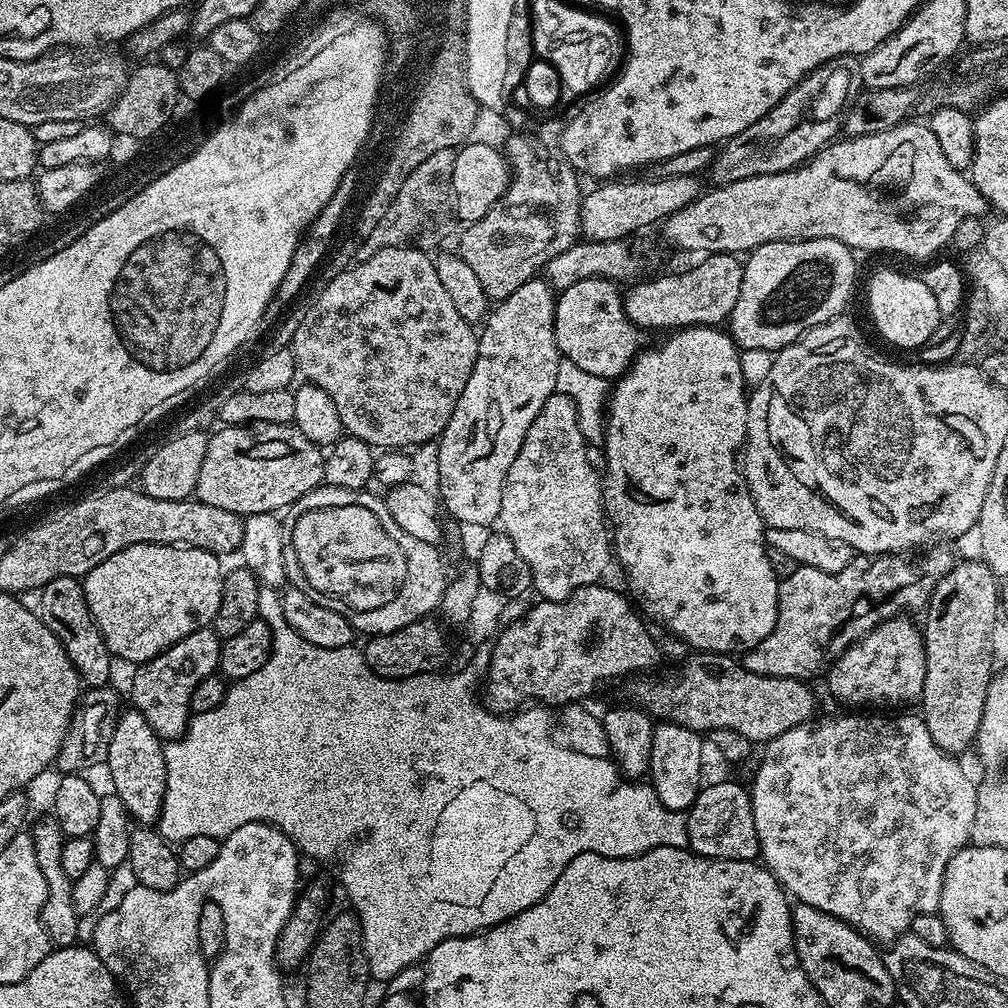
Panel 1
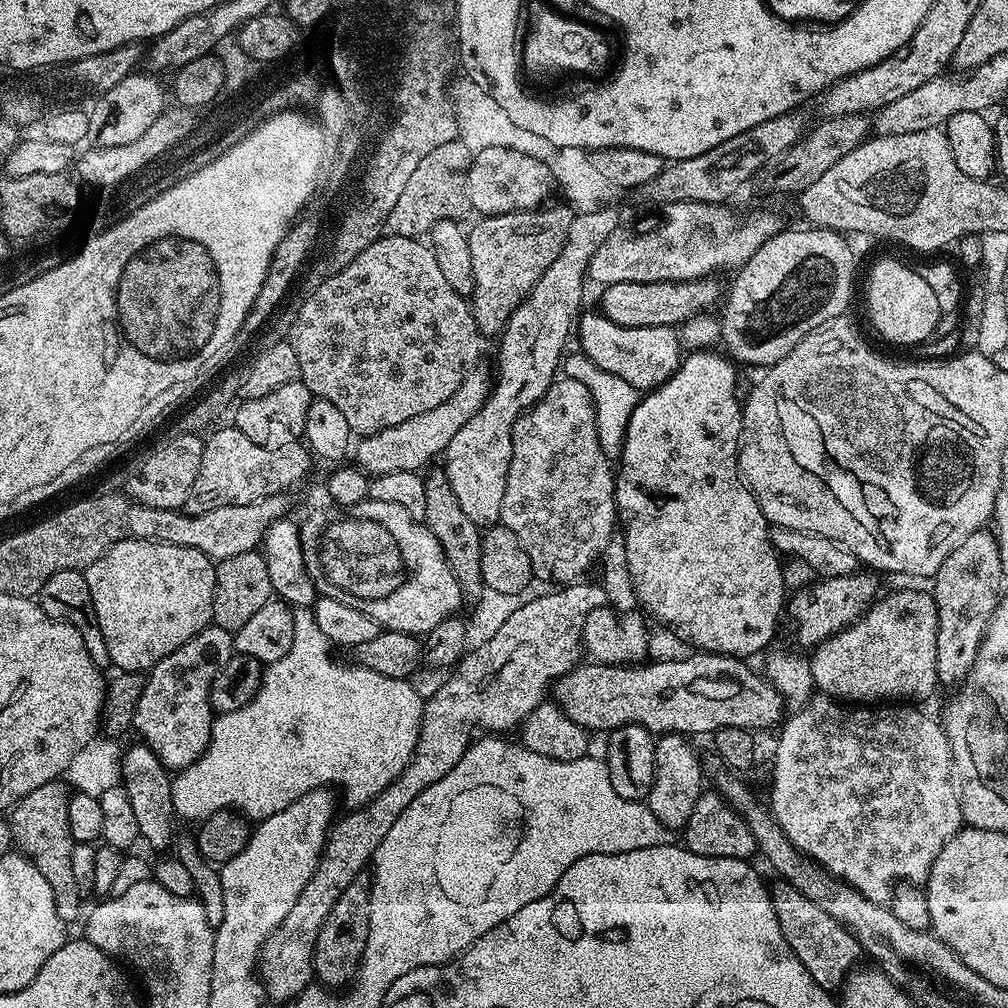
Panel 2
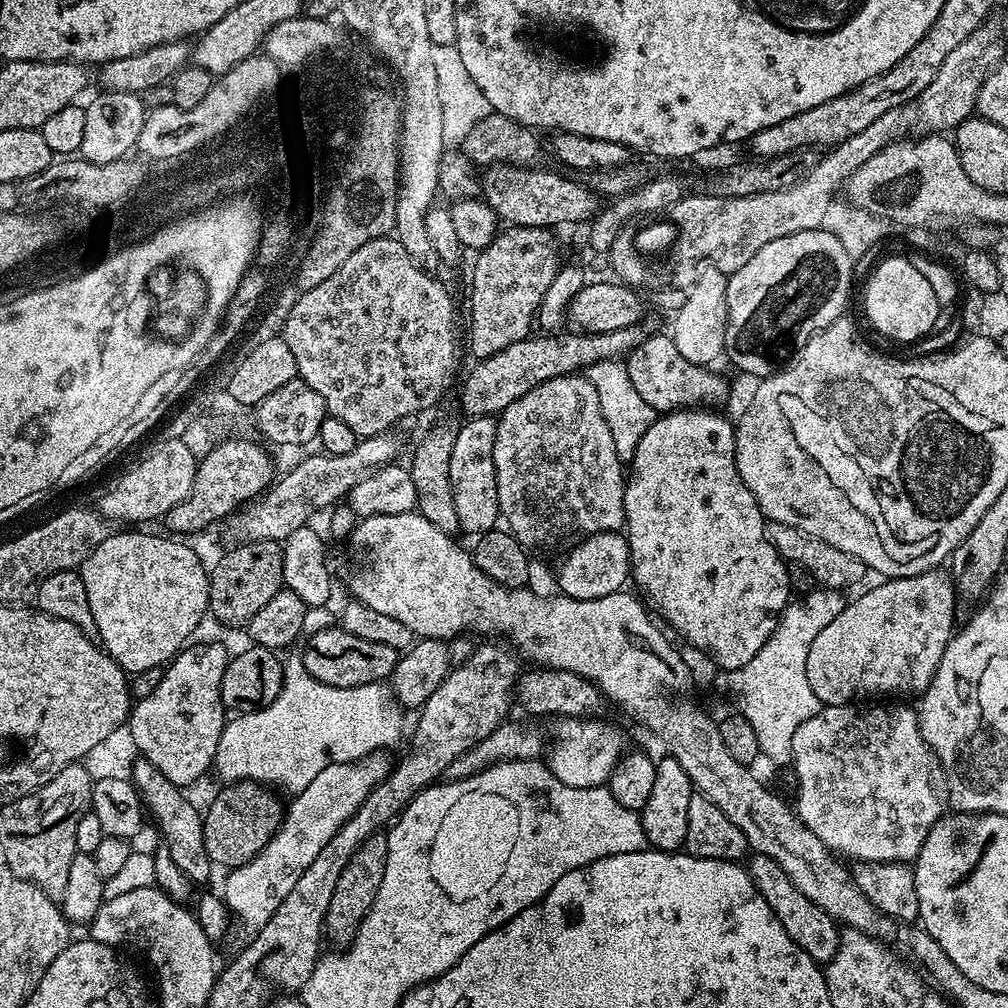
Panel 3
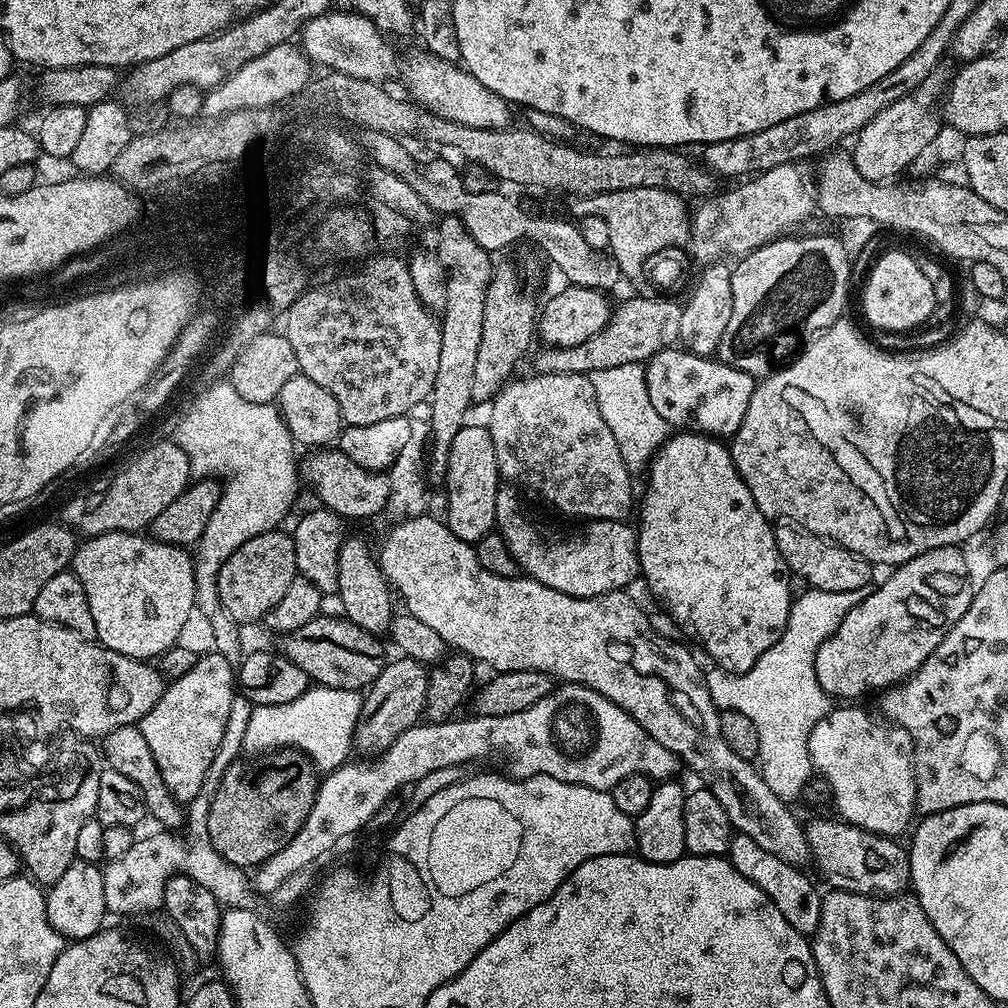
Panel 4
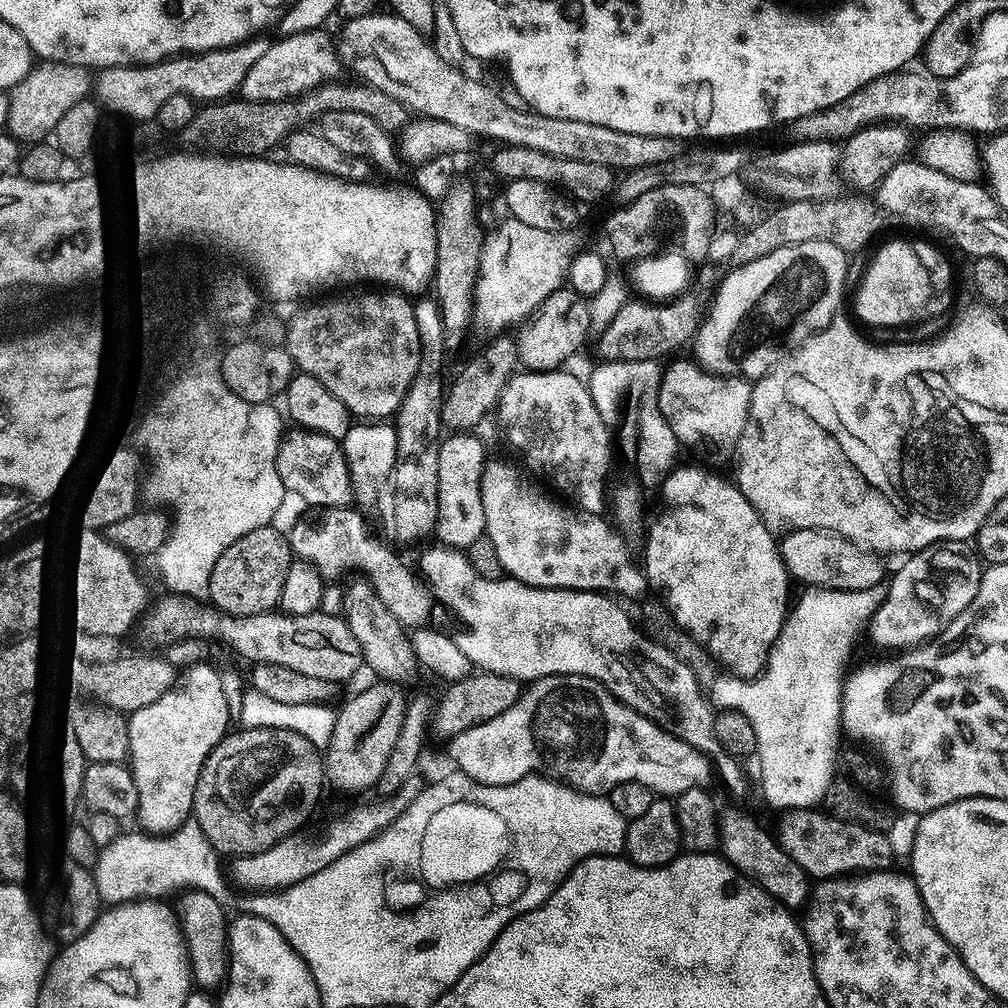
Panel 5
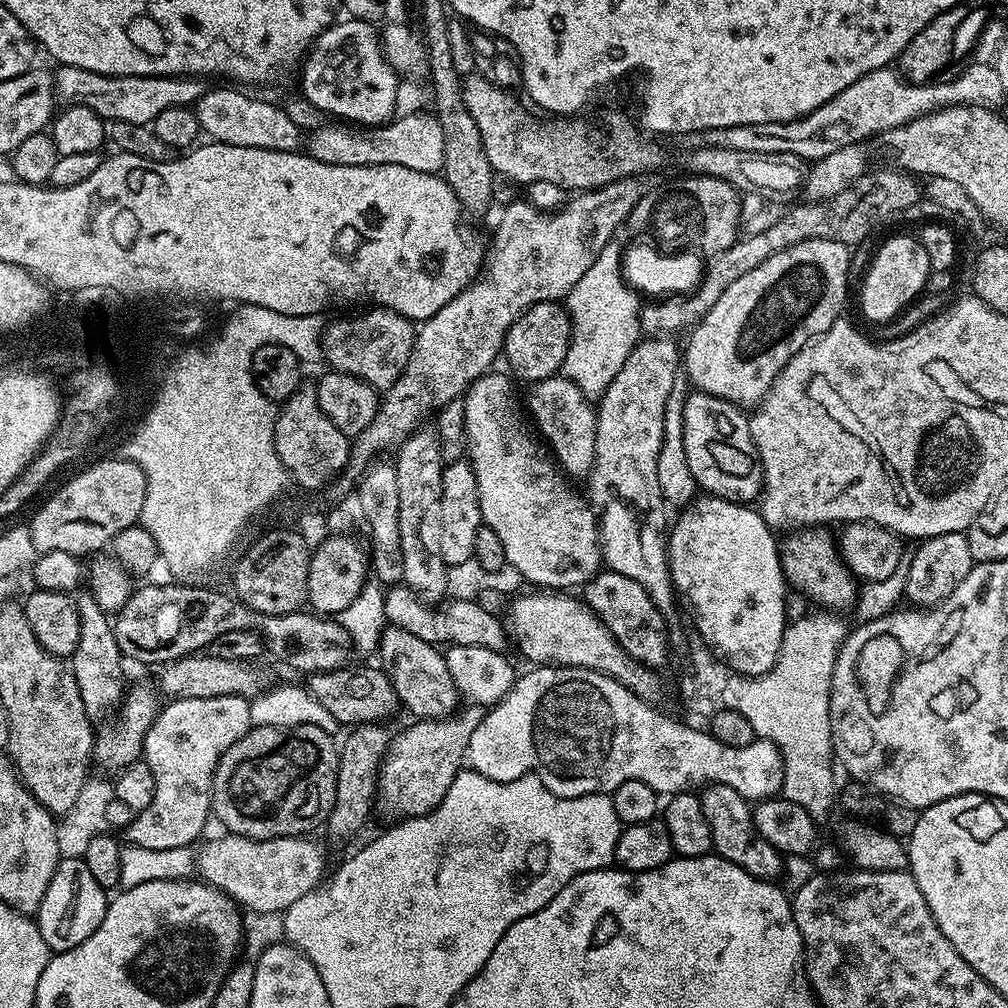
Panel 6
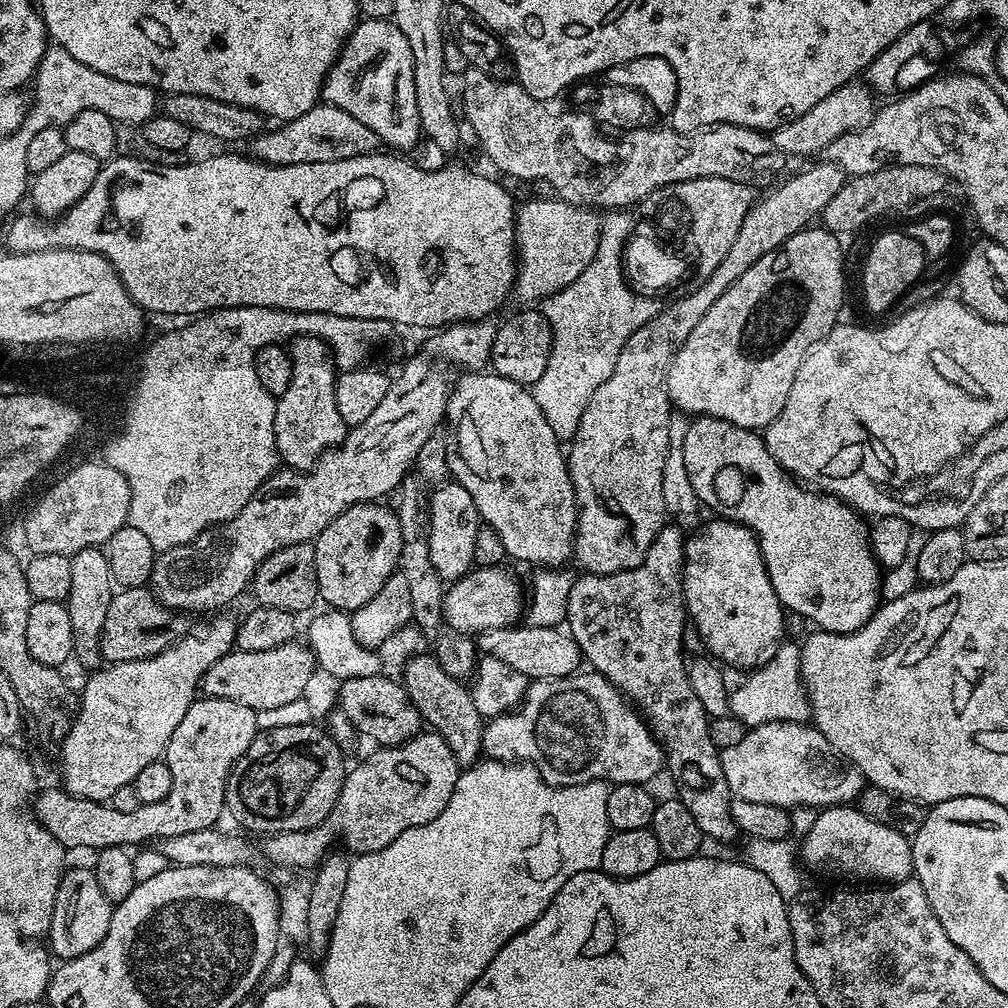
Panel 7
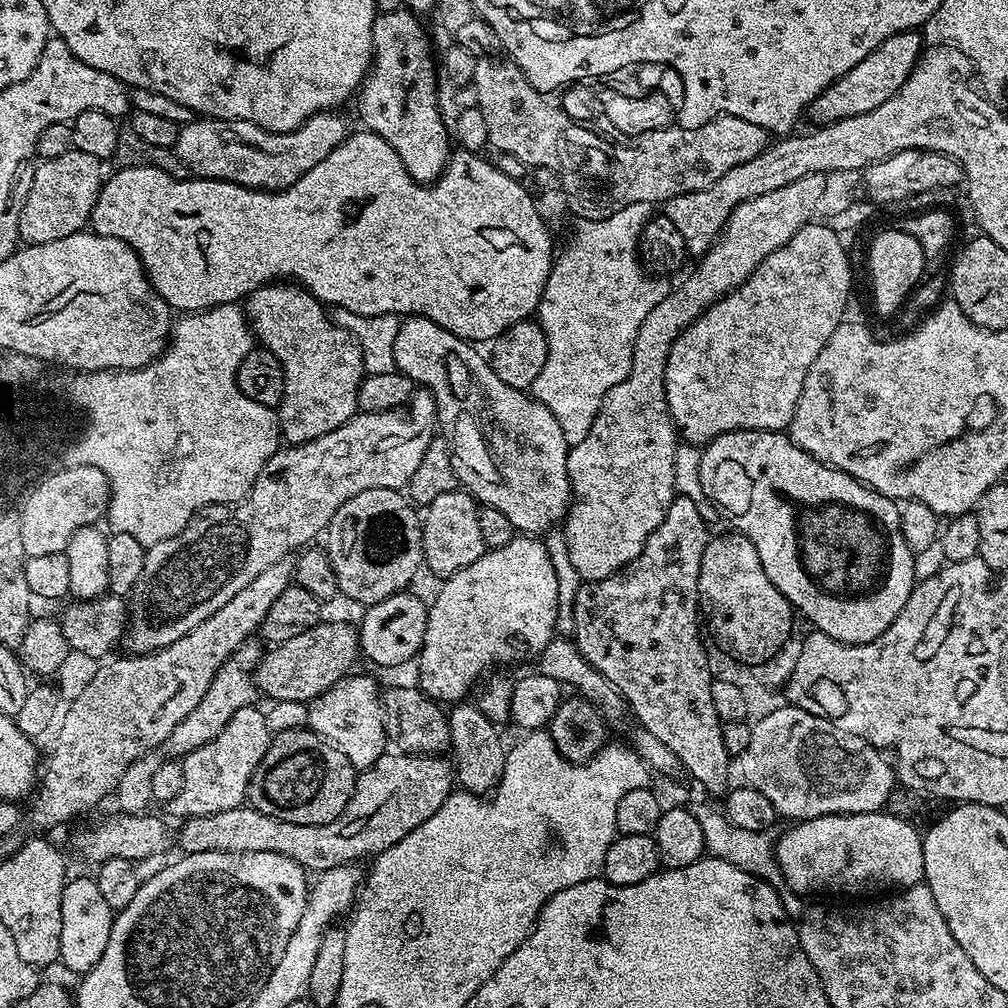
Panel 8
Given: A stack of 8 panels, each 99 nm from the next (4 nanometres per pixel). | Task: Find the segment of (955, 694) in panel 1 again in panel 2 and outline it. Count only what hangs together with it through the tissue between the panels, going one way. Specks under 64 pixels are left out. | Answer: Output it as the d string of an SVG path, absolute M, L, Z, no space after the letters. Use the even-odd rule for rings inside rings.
M981 530L970 534L961 544L954 546L936 571L931 581L930 593L937 606L937 678L941 685L963 685L968 677L968 671L974 666L974 658L978 654L984 634L988 630L988 623L994 614L996 605L1001 599L1000 579L1005 579L1006 573L1002 570L1002 558L998 558L998 542L996 533L992 530Z

